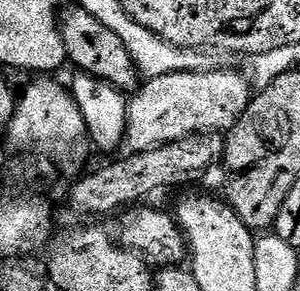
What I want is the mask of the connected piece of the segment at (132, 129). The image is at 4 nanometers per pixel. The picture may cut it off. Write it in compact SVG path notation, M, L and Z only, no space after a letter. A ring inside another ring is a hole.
M210 67L144 80L127 106L127 133L123 136L126 152L144 153L195 133L230 131L251 102L253 85L247 81L235 69Z

